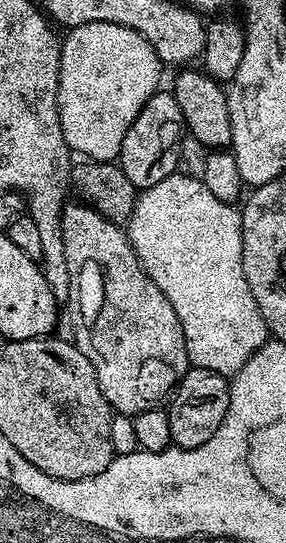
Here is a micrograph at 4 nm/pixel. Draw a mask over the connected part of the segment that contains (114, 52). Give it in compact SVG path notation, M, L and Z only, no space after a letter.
M87 22L64 34L57 91L63 138L78 157L116 161L131 122L162 87L161 59L143 34L115 22Z

